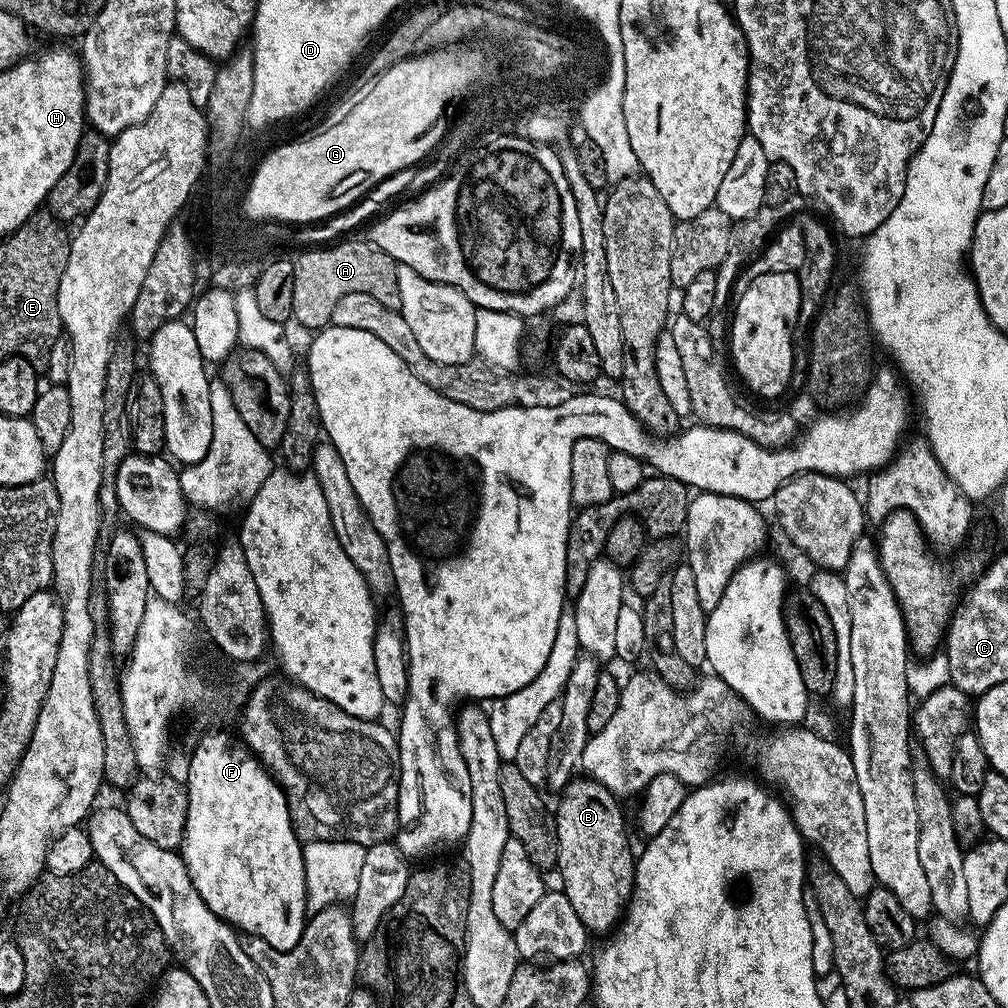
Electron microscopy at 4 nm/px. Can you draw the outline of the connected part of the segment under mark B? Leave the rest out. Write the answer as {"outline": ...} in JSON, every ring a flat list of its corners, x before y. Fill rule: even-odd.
{"outline":[[573,778,560,793,561,804,554,813,558,830,558,873,562,890,570,898,570,906,578,918,582,918,589,933,608,934,620,923,628,900,632,897,632,886,636,882,636,860,632,848,628,845,628,832,624,829,624,812,619,808,617,797,597,780]]}

